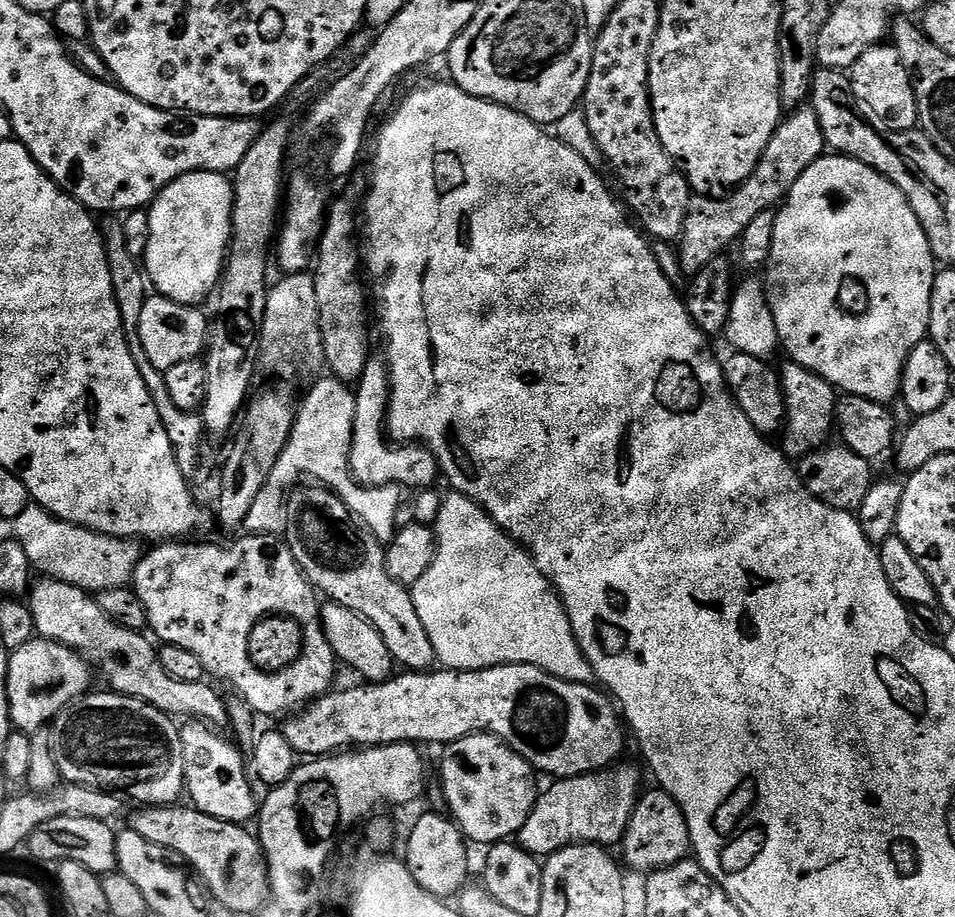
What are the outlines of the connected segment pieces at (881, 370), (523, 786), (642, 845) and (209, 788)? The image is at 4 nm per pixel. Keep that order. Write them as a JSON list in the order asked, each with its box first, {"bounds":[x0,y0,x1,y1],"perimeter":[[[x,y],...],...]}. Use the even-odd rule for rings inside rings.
[{"bounds":[766,154,938,406],"perimeter":[[[825,154],[810,165],[806,170],[806,174],[802,174],[802,178],[798,178],[798,182],[794,182],[794,186],[788,191],[788,197],[779,205],[778,211],[776,212],[774,242],[772,243],[772,249],[768,255],[768,263],[766,265],[766,273],[768,272],[768,276],[766,275],[766,287],[768,290],[770,310],[774,314],[774,326],[778,326],[778,338],[780,339],[781,349],[783,349],[785,353],[788,351],[787,359],[791,361],[791,363],[810,370],[815,376],[821,376],[822,379],[828,381],[833,388],[839,390],[841,393],[849,396],[861,396],[862,398],[873,400],[885,406],[891,405],[891,400],[893,399],[895,401],[900,395],[900,379],[904,373],[906,358],[910,354],[910,350],[914,350],[914,346],[921,344],[928,336],[928,327],[930,326],[930,302],[932,301],[932,291],[934,290],[937,271],[938,261],[930,250],[930,242],[926,238],[926,230],[922,230],[922,226],[918,222],[914,210],[910,210],[910,202],[906,202],[906,198],[902,194],[902,190],[898,190],[898,186],[894,186],[894,182],[890,182],[882,174],[878,174],[873,168],[866,166],[862,162],[858,162],[854,158],[841,156],[839,154]]]},{"bounds":[440,734,538,846],"perimeter":[[[487,734],[455,740],[443,752],[440,774],[452,810],[450,816],[465,837],[473,845],[483,846],[515,837],[538,795],[533,768],[503,740]]]},{"bounds":[622,790,692,874],"perimeter":[[[655,790],[645,791],[636,802],[636,809],[628,823],[628,829],[622,841],[624,848],[623,863],[636,872],[651,874],[660,868],[674,866],[689,855],[692,839],[684,812],[669,792]]]},{"bounds":[180,722,258,825],"perimeter":[[[188,722],[180,728],[180,737],[184,743],[184,757],[186,758],[186,770],[188,771],[188,779],[186,781],[186,792],[192,800],[191,807],[199,810],[202,814],[206,814],[210,818],[218,818],[222,822],[230,822],[231,824],[247,825],[247,820],[255,821],[258,816],[258,796],[252,793],[252,784],[248,781],[250,778],[250,768],[246,763],[244,765],[245,753],[231,739],[227,740],[215,727],[205,722]]]}]

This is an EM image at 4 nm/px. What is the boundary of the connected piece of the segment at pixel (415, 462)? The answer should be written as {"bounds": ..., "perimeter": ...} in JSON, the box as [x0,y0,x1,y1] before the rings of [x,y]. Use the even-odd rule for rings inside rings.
{"bounds":[350,382,441,490],"perimeter":[[[368,382],[361,383],[355,389],[356,413],[354,414],[354,434],[350,446],[350,470],[352,477],[367,488],[381,488],[387,484],[398,484],[401,489],[428,490],[441,475],[440,463],[436,455],[423,443],[408,442],[403,446],[387,448],[376,433],[376,420],[372,417],[372,388]]]}

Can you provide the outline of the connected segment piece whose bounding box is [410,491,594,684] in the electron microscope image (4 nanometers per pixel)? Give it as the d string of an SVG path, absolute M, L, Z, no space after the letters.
M449 491L447 495L441 499L440 509L436 515L436 523L434 525L434 531L436 533L434 562L430 566L430 570L426 570L426 574L422 574L422 578L418 578L418 582L411 585L410 588L412 601L414 602L414 610L418 610L418 618L422 618L422 626L426 626L426 634L430 634L430 642L434 646L434 654L436 655L437 661L445 669L453 672L477 672L483 668L493 668L499 664L529 664L546 674L550 674L554 678L562 678L566 682L592 684L594 680L592 667L586 662L586 658L574 638L574 630L570 626L570 620L564 609L564 604L560 601L560 595L556 593L552 583L542 574L542 570L538 570L538 566L533 562L527 550L517 543L517 541L513 540L512 537L506 535L484 513L483 508L480 508L468 496L454 491Z

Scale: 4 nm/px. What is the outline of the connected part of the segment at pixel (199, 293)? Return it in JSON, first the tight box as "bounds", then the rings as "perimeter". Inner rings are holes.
{"bounds":[142,171,233,307],"perimeter":[[[192,171],[163,188],[147,209],[150,238],[142,262],[151,287],[182,305],[197,307],[217,289],[232,241],[233,181],[222,172]]]}

